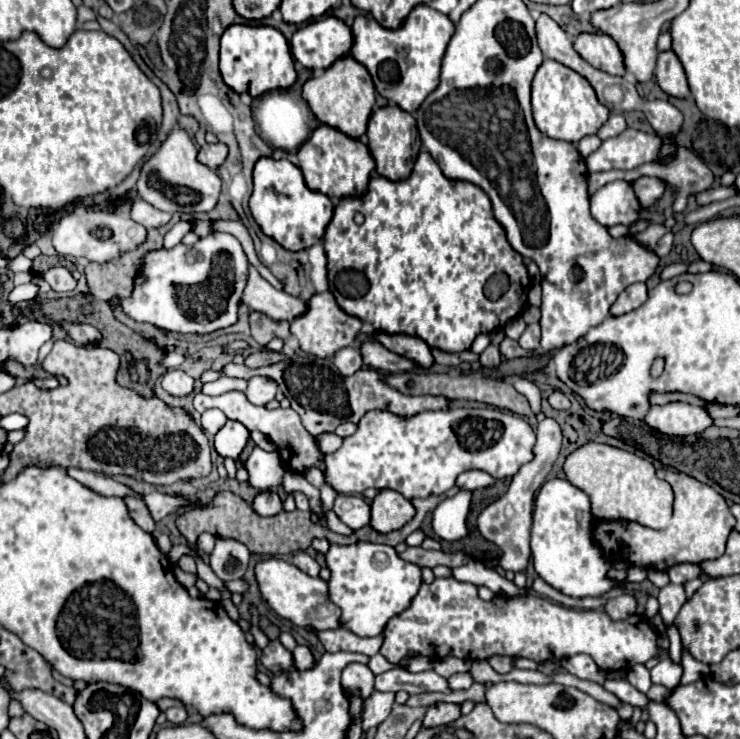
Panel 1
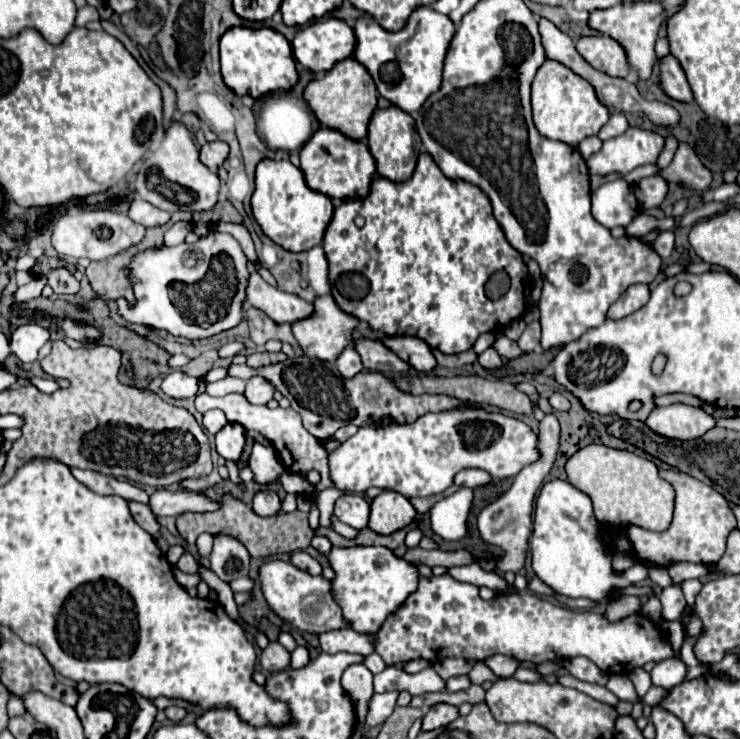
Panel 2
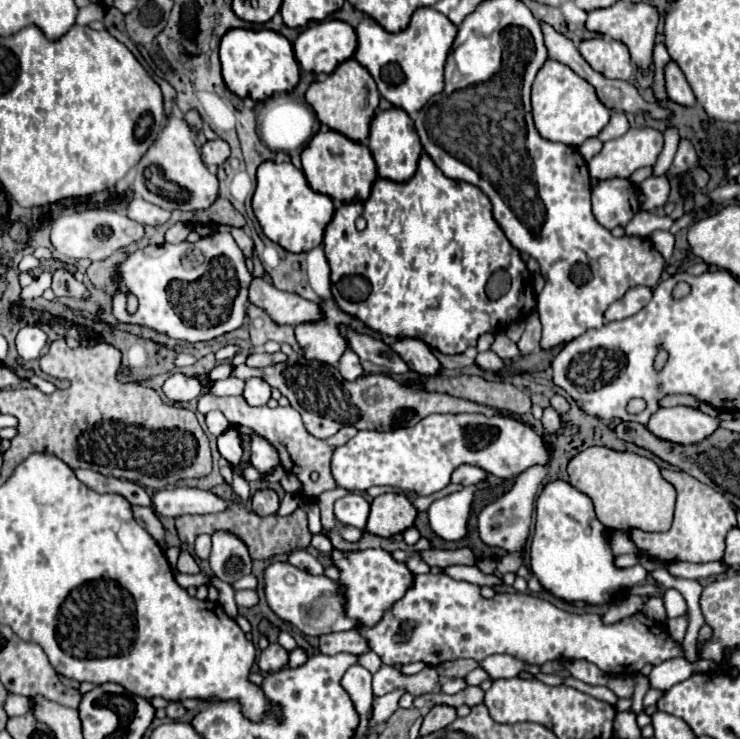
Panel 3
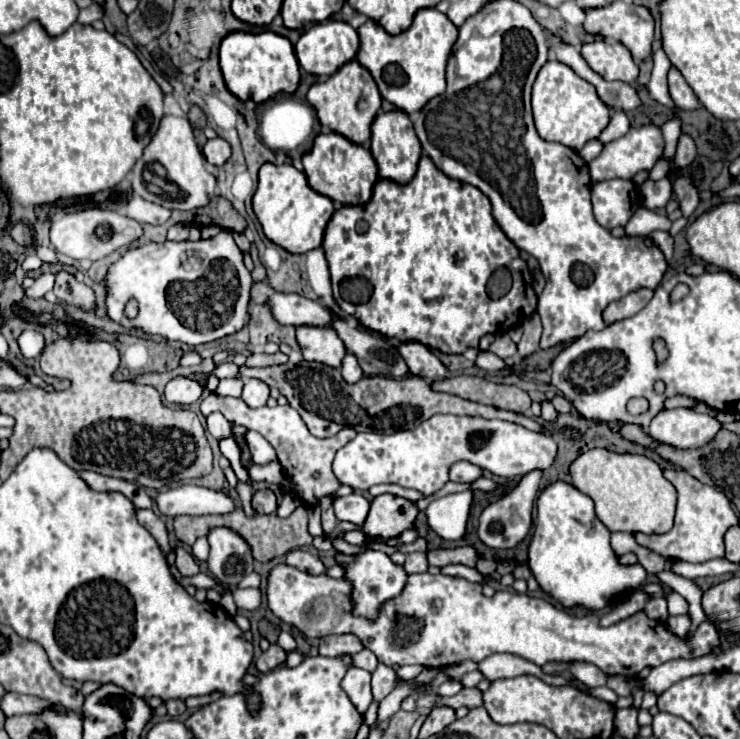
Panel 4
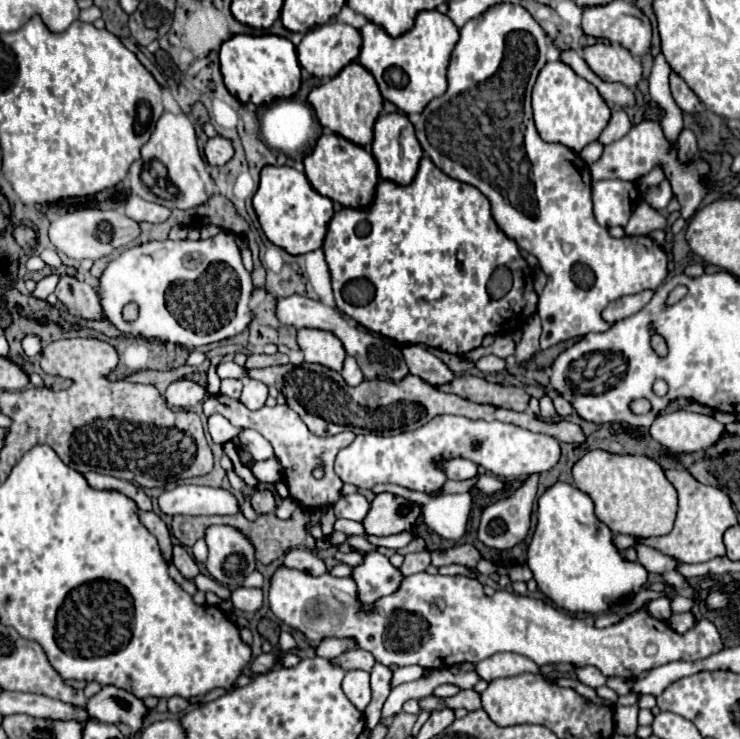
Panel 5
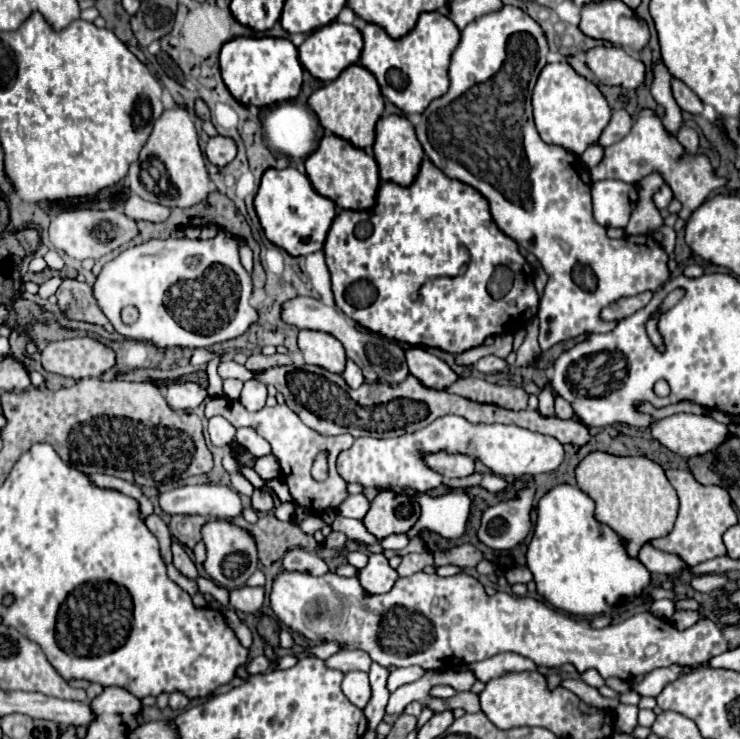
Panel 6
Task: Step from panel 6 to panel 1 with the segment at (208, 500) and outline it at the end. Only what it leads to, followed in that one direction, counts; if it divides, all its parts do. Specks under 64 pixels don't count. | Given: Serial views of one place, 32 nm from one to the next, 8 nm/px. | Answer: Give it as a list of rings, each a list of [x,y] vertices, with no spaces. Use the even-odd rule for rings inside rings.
[[[152,492],[152,494],[144,494],[144,504],[146,504],[150,516],[154,518],[154,522],[158,524],[164,516],[176,512],[182,504],[186,504],[186,500],[182,500],[180,496],[168,496],[162,492]]]

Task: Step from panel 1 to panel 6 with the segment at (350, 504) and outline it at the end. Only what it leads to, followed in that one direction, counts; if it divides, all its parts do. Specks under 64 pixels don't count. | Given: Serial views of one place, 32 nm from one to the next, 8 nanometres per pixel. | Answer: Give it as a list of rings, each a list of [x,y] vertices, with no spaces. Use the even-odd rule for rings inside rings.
[[[352,494],[352,496],[348,496],[348,500],[344,500],[344,504],[340,504],[340,508],[336,508],[336,514],[354,518],[354,520],[362,520],[366,516],[368,508],[370,508],[370,504],[364,494]]]

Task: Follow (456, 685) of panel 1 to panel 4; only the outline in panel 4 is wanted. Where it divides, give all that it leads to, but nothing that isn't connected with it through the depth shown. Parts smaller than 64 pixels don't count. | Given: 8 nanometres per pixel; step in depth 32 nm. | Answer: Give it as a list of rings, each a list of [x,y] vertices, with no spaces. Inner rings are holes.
[[[446,680],[444,684],[440,684],[438,694],[440,694],[440,696],[454,696],[454,694],[458,694],[462,688],[464,688],[464,686],[462,686],[458,680]]]

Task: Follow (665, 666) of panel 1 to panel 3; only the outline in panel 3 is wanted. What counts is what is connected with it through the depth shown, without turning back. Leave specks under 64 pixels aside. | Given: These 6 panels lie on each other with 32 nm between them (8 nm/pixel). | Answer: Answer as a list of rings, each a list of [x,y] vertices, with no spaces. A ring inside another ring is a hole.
[[[672,658],[672,660],[664,660],[662,664],[656,664],[650,672],[650,686],[658,688],[658,690],[668,690],[674,684],[678,684],[680,680],[686,680],[688,676],[692,676],[692,672],[710,672],[718,668],[716,662],[712,660],[698,660],[696,664],[686,662],[684,658]]]

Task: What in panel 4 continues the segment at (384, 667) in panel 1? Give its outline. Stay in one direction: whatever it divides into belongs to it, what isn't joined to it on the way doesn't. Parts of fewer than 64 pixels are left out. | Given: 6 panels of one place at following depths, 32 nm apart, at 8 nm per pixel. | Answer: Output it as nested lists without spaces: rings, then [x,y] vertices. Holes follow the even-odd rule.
[[[362,650],[362,652],[354,654],[352,658],[354,658],[354,666],[360,666],[360,668],[364,668],[364,670],[368,670],[368,672],[374,672],[376,666],[378,666],[378,658],[376,658],[376,654],[370,652],[370,650]]]

